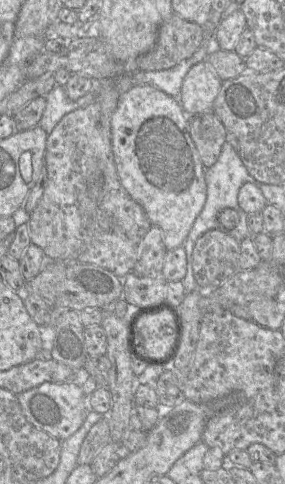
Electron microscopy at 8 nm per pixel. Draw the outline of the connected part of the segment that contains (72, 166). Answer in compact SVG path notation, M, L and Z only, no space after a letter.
M93 102L65 115L48 135L45 153L48 184L37 207L30 213L29 234L32 244L40 247L48 260L77 260L105 268L118 278L124 278L133 272L138 249L152 224L142 206L121 184L111 136L102 133L100 118L101 107Z

